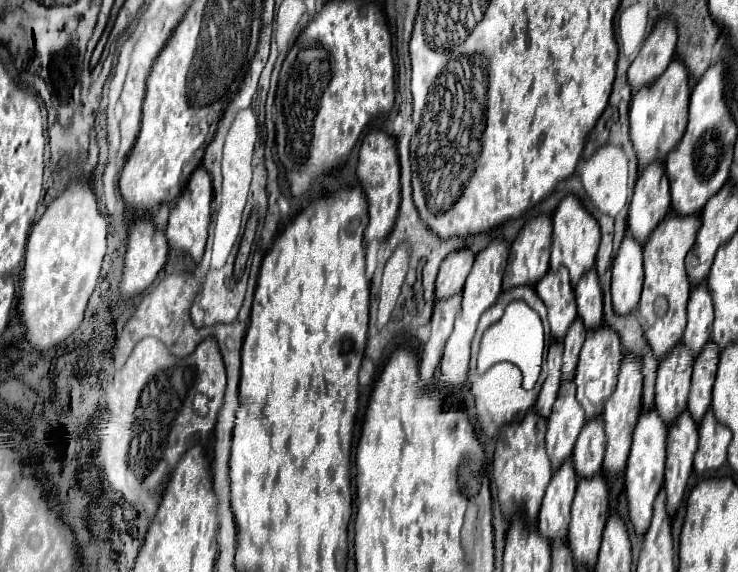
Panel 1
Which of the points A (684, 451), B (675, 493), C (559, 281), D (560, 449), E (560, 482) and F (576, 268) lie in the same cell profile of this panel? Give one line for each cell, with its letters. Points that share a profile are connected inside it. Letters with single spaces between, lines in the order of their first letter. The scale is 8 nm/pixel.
A B
C
D
E
F

